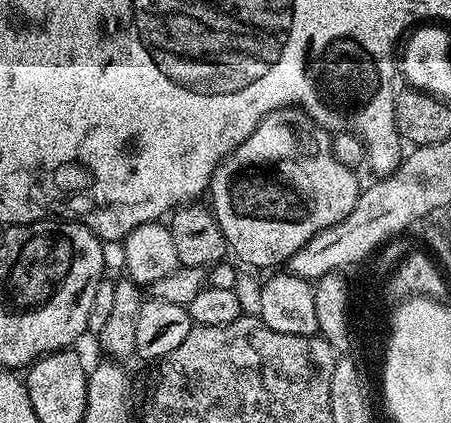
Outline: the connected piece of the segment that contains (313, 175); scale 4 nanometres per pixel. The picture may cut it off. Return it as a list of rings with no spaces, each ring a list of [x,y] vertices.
[[[298,106],[294,108],[278,108],[260,122],[257,130],[253,130],[253,134],[249,134],[249,138],[245,138],[245,142],[241,142],[241,146],[237,146],[219,163],[217,170],[211,176],[211,186],[209,189],[211,201],[209,201],[209,204],[215,213],[215,220],[221,226],[221,234],[227,240],[228,249],[233,253],[233,256],[235,252],[236,258],[234,257],[234,259],[240,265],[248,264],[251,268],[271,268],[267,270],[275,270],[280,266],[286,265],[290,261],[291,256],[297,250],[301,250],[301,246],[305,246],[305,242],[309,242],[309,238],[313,238],[321,230],[325,230],[329,226],[340,224],[351,213],[353,206],[357,206],[361,183],[359,184],[359,180],[355,175],[357,175],[356,169],[345,166],[335,156],[332,133],[326,132],[321,126],[317,126],[307,117],[307,113]]]

